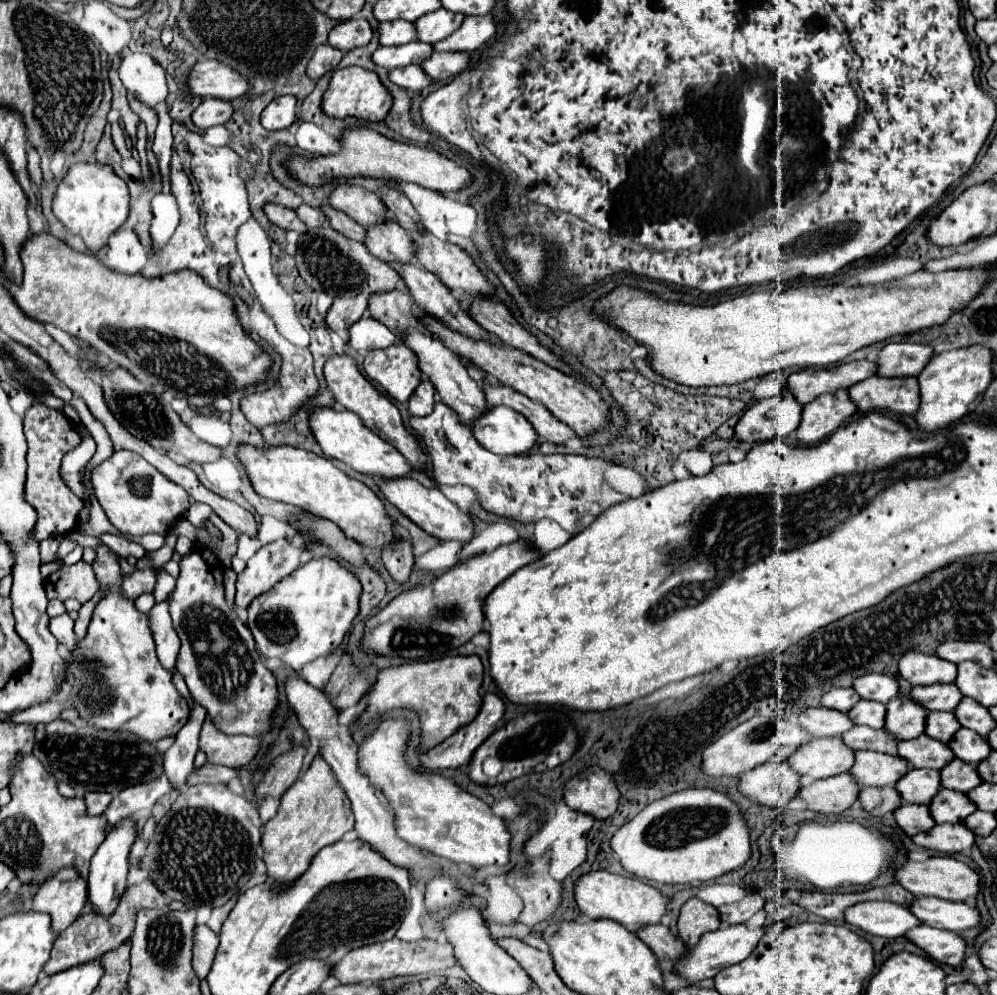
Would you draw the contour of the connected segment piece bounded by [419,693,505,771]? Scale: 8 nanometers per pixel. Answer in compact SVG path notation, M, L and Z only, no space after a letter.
M487 693L477 717L465 727L447 737L437 747L429 749L421 755L421 765L425 771L441 771L441 769L461 769L471 761L473 751L493 733L497 721L503 717L505 705L499 695Z

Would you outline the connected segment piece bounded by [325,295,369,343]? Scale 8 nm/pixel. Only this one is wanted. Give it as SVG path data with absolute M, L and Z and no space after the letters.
M363 295L351 297L351 299L335 299L331 311L327 313L325 321L331 331L335 331L345 343L349 343L349 325L359 321L363 313L367 311L369 301Z

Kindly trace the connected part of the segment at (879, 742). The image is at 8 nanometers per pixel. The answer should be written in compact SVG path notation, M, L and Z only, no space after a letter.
M855 725L849 733L843 735L843 741L851 749L871 749L881 753L887 753L889 743L899 743L899 739L893 737L893 733L889 733L887 729L869 729L867 725Z

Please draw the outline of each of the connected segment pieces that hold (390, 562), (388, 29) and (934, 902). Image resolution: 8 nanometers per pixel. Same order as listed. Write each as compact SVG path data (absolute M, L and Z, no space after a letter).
M397 541L395 549L385 549L383 551L383 563L385 563L385 569L389 571L389 575L405 585L409 575L411 575L411 569L413 569L413 549L411 549L411 543L409 541Z
M385 21L379 25L381 45L405 45L417 41L417 29L411 21Z
M919 897L911 911L917 913L917 917L931 927L947 929L955 933L963 933L971 927L981 925L981 913L977 907L957 901L941 901L937 897Z

